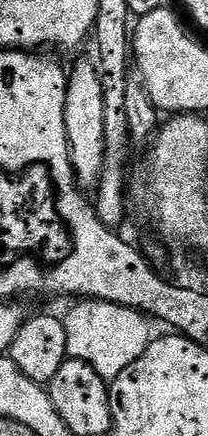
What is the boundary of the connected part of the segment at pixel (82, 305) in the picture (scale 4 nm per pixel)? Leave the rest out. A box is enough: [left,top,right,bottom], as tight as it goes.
[63,299,151,379]

